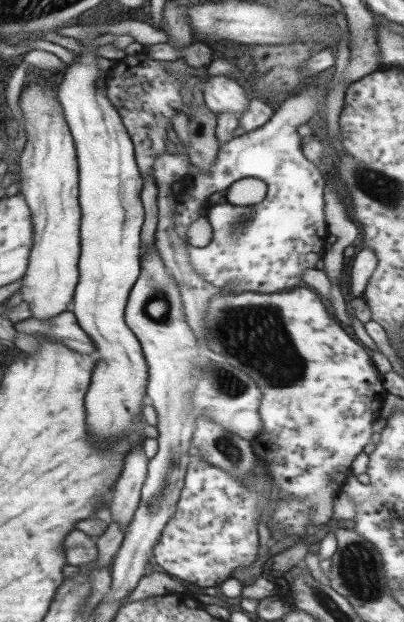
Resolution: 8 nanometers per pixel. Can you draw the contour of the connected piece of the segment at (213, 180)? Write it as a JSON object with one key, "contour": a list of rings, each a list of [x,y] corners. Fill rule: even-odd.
{"contour":[[[308,87],[299,95],[282,101],[281,107],[275,108],[265,125],[220,146],[217,159],[208,171],[187,160],[181,141],[172,141],[180,153],[178,155],[186,161],[188,171],[177,182],[177,187],[181,187],[176,207],[177,232],[182,240],[187,241],[187,231],[197,219],[206,217],[212,225],[210,244],[190,247],[189,252],[197,273],[208,283],[217,283],[215,287],[265,294],[291,287],[295,289],[301,283],[301,273],[309,267],[315,268],[315,263],[321,259],[327,237],[323,215],[325,179],[307,158],[303,151],[304,139],[296,132],[299,125],[305,125],[318,111],[319,93],[317,87]],[[246,177],[261,179],[268,187],[265,199],[259,205],[251,205],[251,225],[249,206],[233,205],[224,199],[228,187]],[[315,229],[319,229],[319,239]]]}

